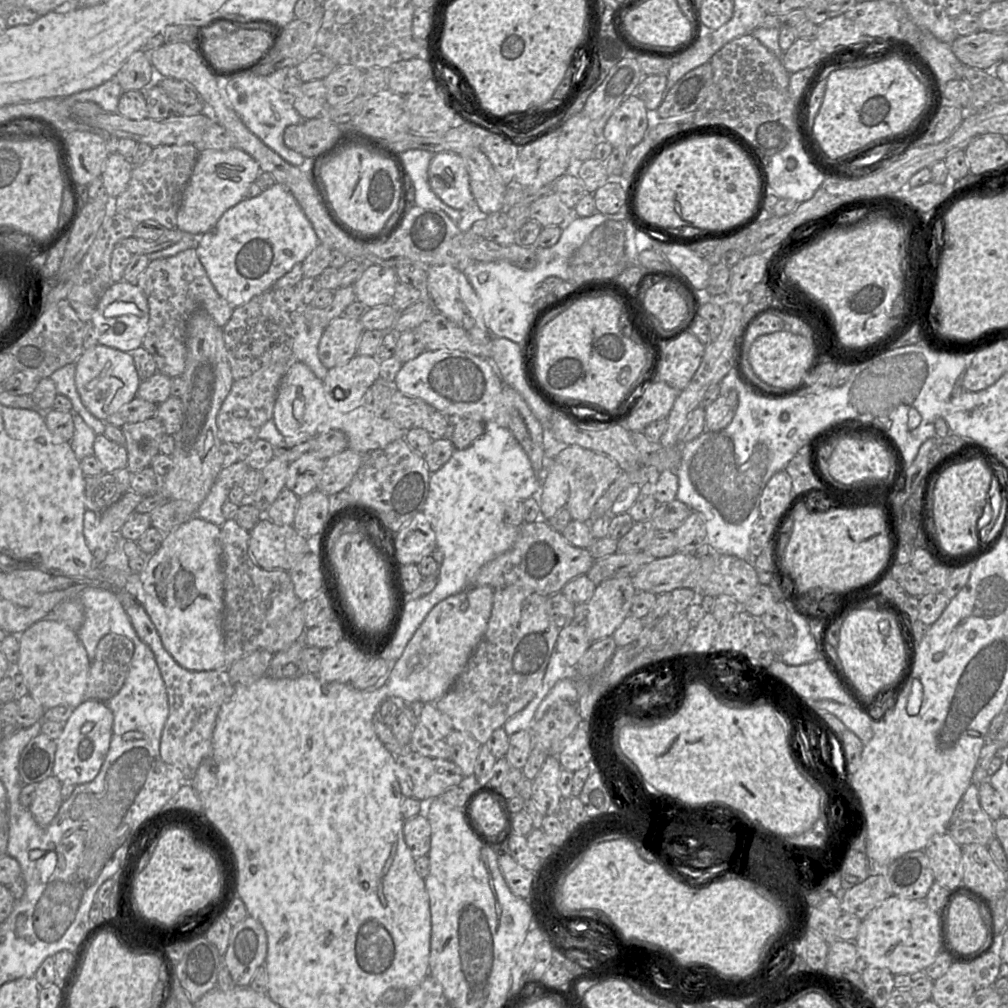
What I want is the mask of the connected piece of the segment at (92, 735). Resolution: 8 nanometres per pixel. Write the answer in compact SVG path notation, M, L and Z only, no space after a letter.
M85 700L75 707L56 740L53 776L61 783L74 785L94 780L110 748L113 721L113 713L104 701Z

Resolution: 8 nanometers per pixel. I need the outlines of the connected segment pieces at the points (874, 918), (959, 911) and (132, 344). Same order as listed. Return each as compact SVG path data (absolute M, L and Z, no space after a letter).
M891 895L886 900L884 900L882 903L877 905L867 916L865 919L861 920L859 932L857 934L857 937L854 941L858 955L860 957L860 968L861 965L870 965L873 967L886 969L893 975L912 975L912 974L921 974L924 972L924 970L930 966L935 958L940 953L944 953L944 945L943 945L943 913L940 913L939 911L932 910L927 902L924 900L918 900L918 899L905 899L901 898L895 895Z
M965 896L953 900L948 913L948 930L953 947L966 954L982 951L991 935L983 905Z
M120 280L112 283L102 294L92 315L90 324L94 327L98 344L129 352L142 345L143 338L148 330L149 307L143 291L136 284Z

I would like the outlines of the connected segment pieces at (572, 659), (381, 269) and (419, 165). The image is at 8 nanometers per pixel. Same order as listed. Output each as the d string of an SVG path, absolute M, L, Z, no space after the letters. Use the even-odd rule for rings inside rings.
M570 623L560 629L555 649L570 667L575 667L592 642L584 624Z
M379 264L367 265L353 284L356 300L370 308L391 303L398 283L393 268Z
M410 149L401 154L407 171L407 197L410 207L415 205L426 209L440 209L458 226L461 219L460 210L445 204L430 188L428 167L433 153L422 149Z

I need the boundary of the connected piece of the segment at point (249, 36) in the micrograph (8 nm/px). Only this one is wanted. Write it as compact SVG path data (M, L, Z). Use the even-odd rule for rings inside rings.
M240 29L205 37L204 50L216 67L235 71L256 62L271 44L272 37L263 31Z

